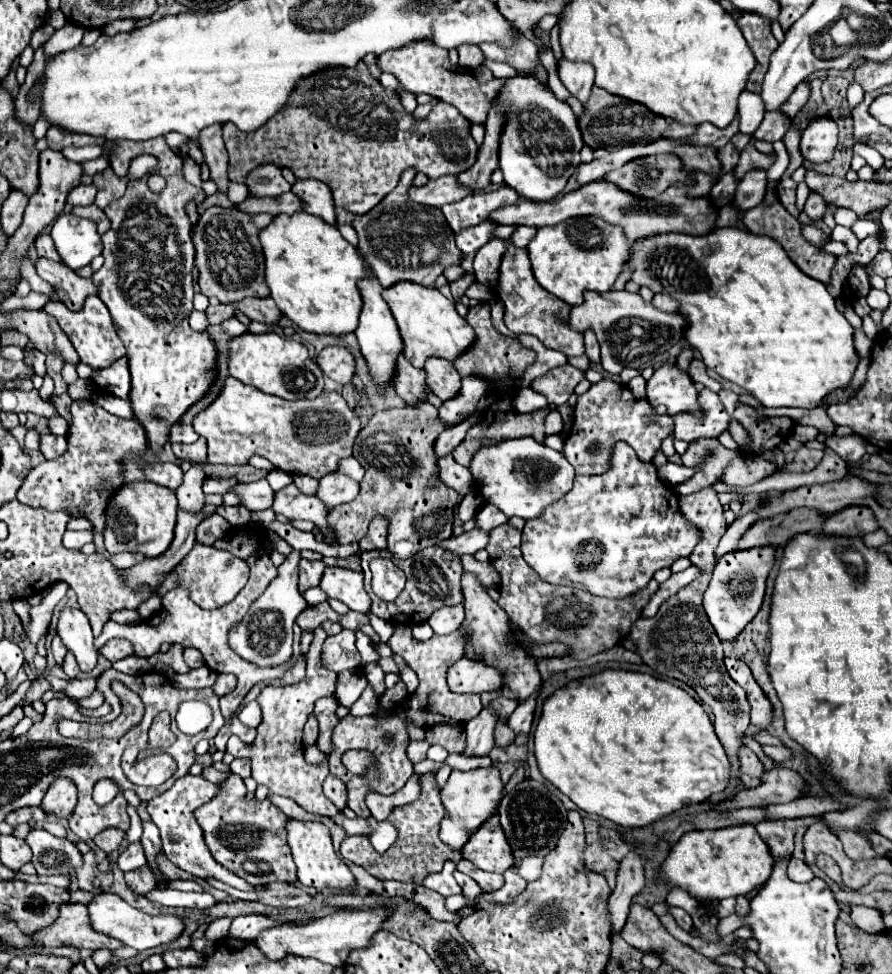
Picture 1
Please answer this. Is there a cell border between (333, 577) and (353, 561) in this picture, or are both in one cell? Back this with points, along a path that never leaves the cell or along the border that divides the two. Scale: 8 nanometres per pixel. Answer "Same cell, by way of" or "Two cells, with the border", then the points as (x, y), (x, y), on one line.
Two cells, with the border (327, 567), (337, 566), (340, 568), (354, 570), (355, 572), (362, 571)

